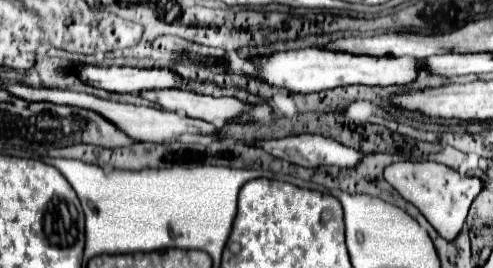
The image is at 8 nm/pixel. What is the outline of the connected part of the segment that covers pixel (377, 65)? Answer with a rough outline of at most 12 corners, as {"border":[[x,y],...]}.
{"border":[[320,48],[256,58],[268,84],[308,94],[346,84],[406,86],[412,56]]}

